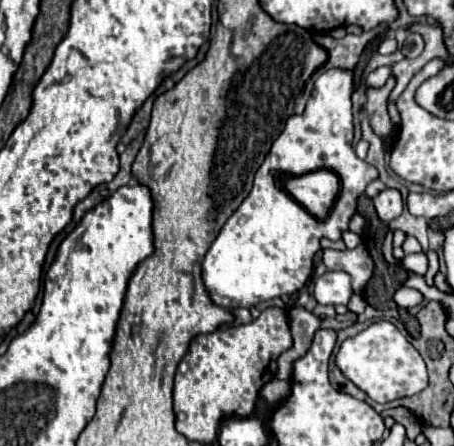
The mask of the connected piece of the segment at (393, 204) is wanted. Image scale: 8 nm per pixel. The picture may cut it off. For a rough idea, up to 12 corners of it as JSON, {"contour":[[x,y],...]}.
{"contour":[[384,189],[374,201],[380,221],[402,213],[398,189]]}

